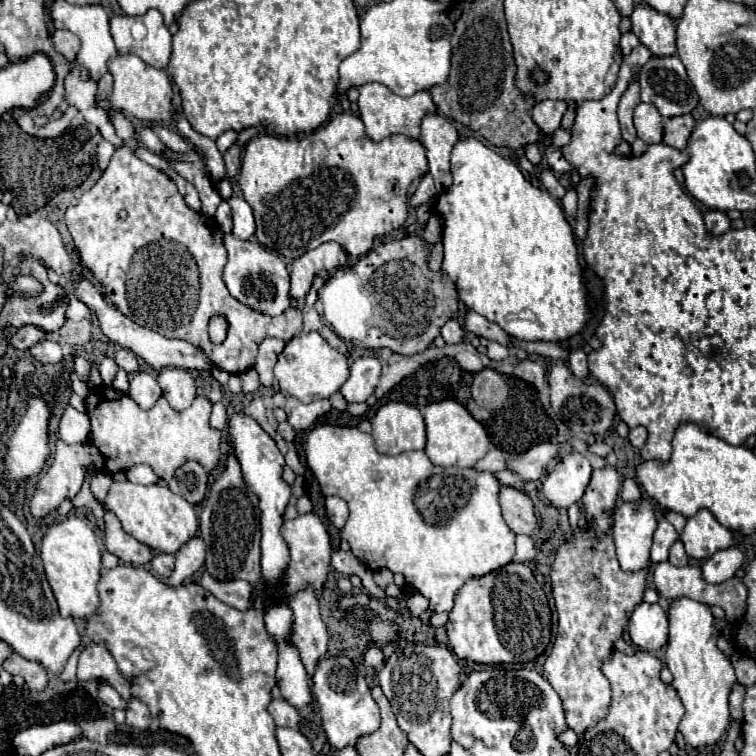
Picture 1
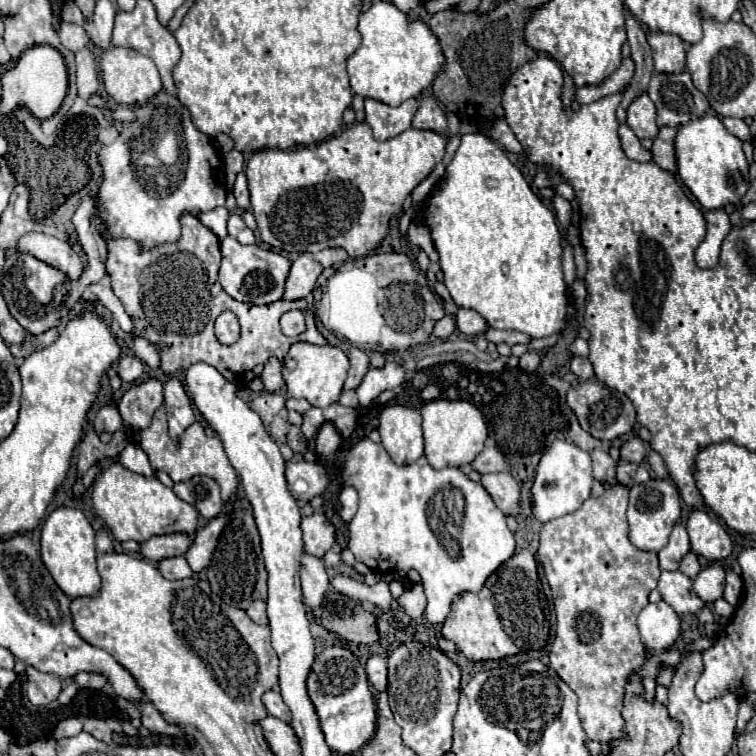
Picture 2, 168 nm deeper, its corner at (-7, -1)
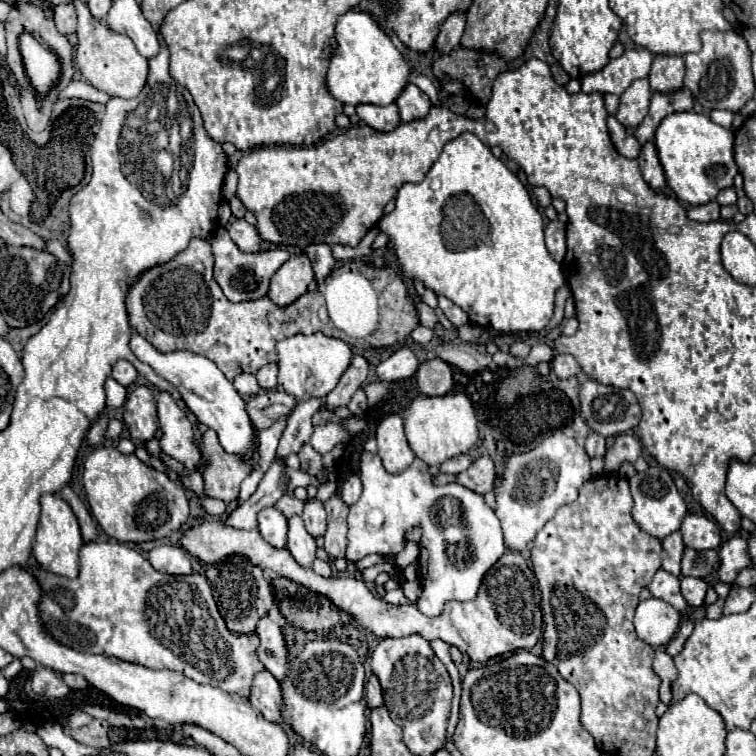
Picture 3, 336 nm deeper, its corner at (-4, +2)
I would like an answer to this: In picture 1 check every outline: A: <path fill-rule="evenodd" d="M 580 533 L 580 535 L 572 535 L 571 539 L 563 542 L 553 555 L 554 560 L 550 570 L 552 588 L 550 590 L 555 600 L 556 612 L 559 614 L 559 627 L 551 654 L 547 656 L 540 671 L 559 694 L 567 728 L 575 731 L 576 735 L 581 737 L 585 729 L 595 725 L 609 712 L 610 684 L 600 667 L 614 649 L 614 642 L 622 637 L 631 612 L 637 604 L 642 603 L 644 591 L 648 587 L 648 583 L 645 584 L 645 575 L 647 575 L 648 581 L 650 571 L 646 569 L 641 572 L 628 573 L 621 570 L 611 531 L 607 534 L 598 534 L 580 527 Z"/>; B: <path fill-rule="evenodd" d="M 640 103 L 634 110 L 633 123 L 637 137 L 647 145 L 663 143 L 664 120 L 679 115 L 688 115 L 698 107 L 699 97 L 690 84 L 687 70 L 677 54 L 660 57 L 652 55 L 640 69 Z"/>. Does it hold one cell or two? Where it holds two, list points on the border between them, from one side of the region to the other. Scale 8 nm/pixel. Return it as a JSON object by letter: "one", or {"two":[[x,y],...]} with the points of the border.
{"A":"one","B":{"two":[[640,102],[650,102],[663,120]]}}

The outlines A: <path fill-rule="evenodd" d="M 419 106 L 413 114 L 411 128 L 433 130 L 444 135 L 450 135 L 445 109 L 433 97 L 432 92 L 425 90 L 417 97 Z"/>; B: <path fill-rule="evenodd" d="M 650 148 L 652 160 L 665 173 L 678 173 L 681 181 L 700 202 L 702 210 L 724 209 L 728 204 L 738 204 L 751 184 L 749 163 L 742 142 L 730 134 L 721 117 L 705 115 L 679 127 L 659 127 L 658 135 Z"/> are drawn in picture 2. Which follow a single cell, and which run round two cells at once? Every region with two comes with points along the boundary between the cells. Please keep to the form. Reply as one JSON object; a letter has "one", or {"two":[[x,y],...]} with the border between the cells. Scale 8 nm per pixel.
{"A":"one","B":{"two":[[677,127],[672,139],[677,172]]}}

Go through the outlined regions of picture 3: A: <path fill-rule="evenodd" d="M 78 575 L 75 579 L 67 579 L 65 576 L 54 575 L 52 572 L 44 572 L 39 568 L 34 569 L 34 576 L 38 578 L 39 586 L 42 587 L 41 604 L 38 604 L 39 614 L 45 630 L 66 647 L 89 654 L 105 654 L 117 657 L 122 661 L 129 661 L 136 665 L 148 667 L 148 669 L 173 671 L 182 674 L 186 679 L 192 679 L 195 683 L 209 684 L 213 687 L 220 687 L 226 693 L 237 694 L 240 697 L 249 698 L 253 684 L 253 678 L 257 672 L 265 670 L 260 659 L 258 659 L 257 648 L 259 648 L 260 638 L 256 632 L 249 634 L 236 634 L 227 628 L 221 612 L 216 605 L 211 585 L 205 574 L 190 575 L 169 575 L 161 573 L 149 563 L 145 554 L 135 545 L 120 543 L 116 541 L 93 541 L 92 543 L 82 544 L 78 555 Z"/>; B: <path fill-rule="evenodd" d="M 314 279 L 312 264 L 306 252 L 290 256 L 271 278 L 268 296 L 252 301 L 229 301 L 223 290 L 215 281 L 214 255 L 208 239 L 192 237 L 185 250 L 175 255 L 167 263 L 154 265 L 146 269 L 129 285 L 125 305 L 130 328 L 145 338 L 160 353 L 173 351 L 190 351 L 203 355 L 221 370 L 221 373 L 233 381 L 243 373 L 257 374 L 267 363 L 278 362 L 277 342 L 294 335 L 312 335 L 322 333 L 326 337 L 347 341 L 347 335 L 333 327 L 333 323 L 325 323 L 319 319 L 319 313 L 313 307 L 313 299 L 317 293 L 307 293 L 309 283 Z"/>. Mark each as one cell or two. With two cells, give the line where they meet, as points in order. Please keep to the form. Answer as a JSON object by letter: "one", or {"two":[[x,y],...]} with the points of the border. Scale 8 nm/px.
{"A":"one","B":{"two":[[306,293],[301,294],[293,302],[284,306],[279,306],[268,295]]}}

